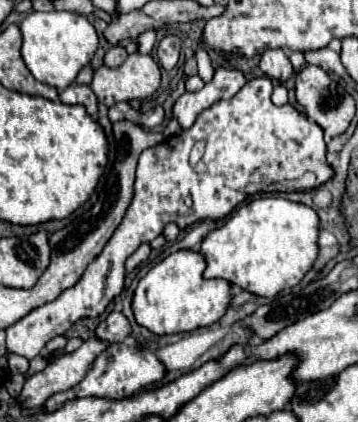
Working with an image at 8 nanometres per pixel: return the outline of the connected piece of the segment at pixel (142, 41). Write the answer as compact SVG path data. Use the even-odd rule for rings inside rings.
M143 31L139 37L137 37L137 49L139 53L151 53L153 45L155 45L155 31Z

